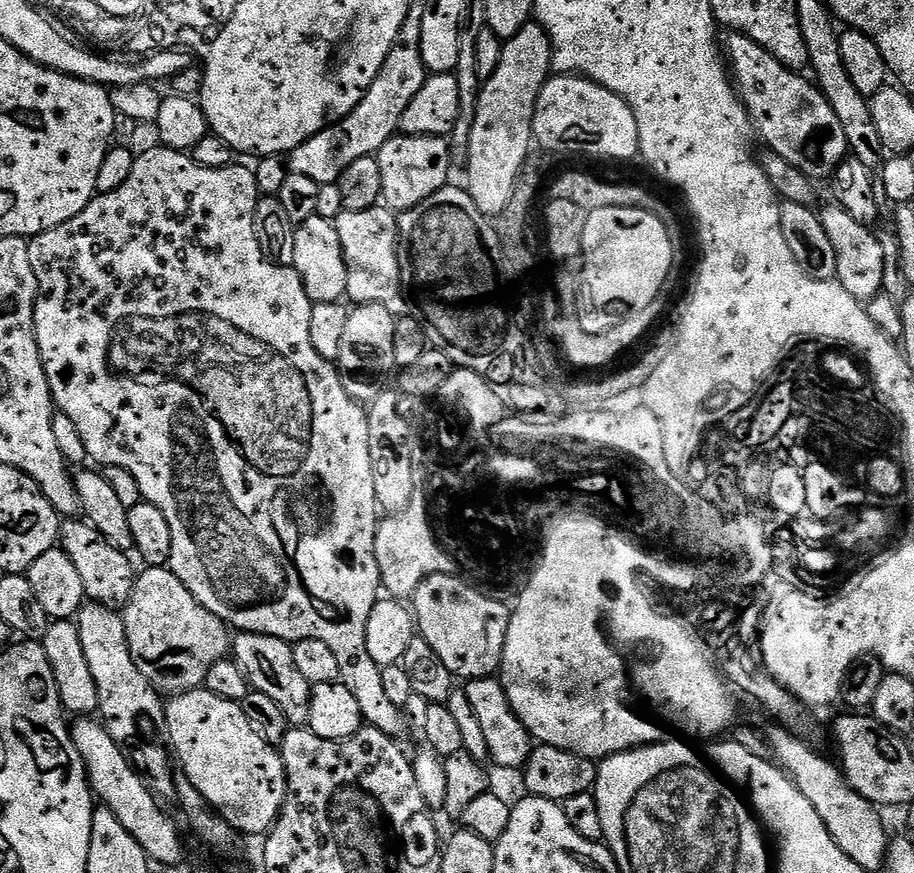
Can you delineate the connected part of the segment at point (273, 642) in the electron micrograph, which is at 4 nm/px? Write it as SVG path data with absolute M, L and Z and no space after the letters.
M242 632L231 641L230 652L248 676L249 685L255 691L270 694L270 698L274 698L274 702L282 706L289 725L307 725L310 718L308 703L312 697L313 685L308 684L306 678L302 678L298 666L294 663L294 650L289 641L270 638L266 634Z

